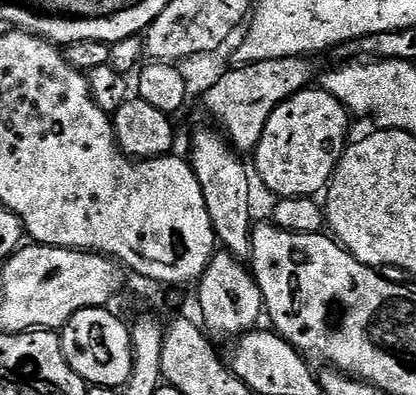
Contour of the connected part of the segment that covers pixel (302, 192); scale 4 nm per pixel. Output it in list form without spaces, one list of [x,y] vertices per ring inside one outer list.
[[[317,86],[297,92],[290,100],[281,103],[273,111],[271,118],[267,118],[267,126],[255,149],[256,179],[258,176],[277,198],[316,197],[316,192],[320,193],[333,179],[333,172],[345,152],[349,121],[349,112],[331,93]]]

